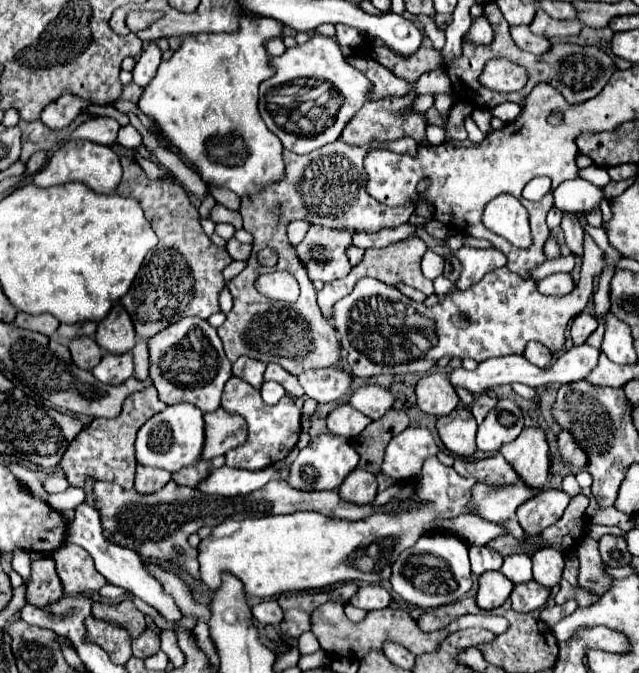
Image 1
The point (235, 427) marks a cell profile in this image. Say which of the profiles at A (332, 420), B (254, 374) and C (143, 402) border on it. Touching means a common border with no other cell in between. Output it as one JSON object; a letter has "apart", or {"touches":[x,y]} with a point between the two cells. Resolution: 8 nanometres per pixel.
{"A":"apart","B":"apart","C":"apart"}

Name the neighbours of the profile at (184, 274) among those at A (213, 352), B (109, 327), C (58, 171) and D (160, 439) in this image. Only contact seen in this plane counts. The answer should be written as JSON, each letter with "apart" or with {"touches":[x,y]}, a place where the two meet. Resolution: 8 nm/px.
{"A":{"touches":[177,321]},"B":{"touches":[129,317]},"C":{"touches":[122,173]},"D":"apart"}

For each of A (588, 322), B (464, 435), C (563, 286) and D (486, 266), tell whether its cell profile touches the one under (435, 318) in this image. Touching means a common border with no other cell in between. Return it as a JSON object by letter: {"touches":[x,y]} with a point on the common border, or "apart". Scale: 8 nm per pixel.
{"A":{"touches":[575,316]},"B":"apart","C":{"touches":[553,295]},"D":{"touches":[480,279]}}

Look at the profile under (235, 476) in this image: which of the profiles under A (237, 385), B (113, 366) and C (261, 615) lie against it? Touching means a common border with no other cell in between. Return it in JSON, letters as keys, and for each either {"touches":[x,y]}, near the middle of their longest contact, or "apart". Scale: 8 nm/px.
{"A":{"touches":[247,469]},"B":"apart","C":"apart"}

